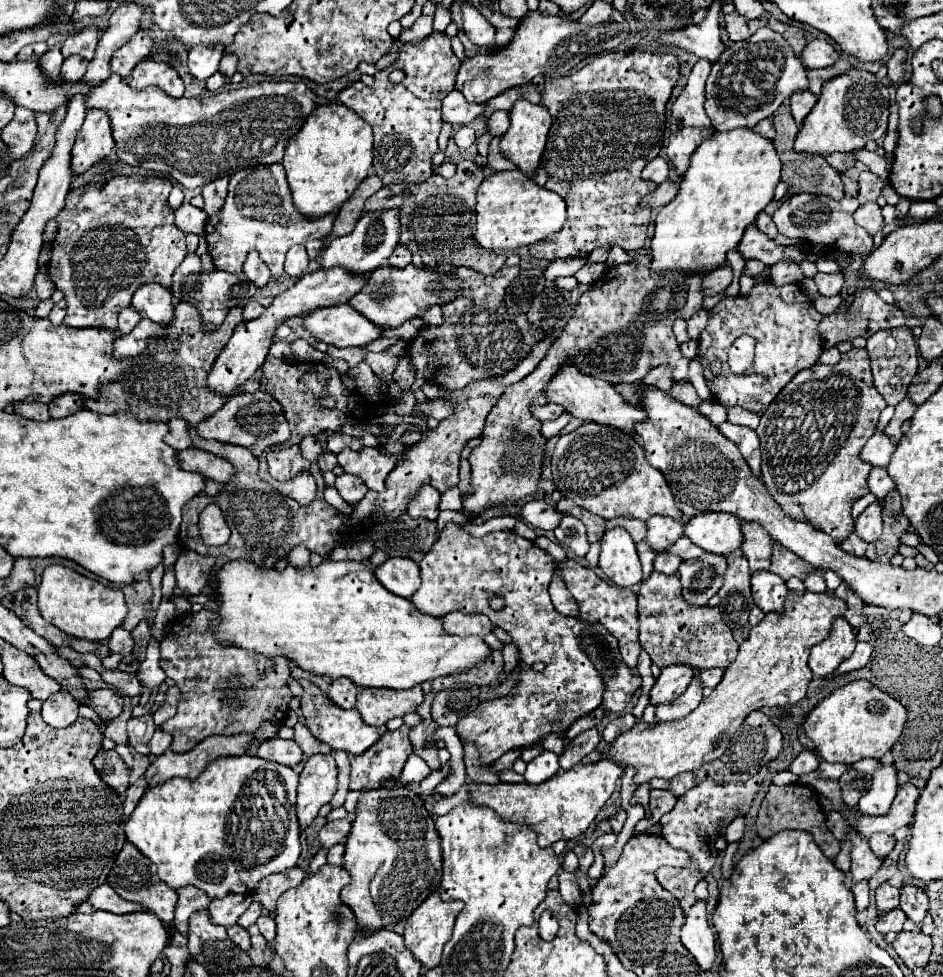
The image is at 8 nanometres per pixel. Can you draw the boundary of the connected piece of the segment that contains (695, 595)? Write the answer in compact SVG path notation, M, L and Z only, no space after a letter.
M703 553L697 559L681 563L679 575L683 583L683 597L693 605L707 605L707 601L721 589L727 571L723 555Z

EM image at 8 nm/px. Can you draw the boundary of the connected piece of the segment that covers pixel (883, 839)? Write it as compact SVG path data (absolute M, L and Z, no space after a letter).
M877 833L873 837L869 837L869 845L871 845L871 851L877 855L877 857L887 857L889 851L893 849L895 845L895 837L891 835L885 835L885 833Z

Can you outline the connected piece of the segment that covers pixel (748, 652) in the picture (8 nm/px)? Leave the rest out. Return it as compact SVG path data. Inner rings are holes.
M789 591L783 613L767 613L765 619L749 631L749 637L739 645L735 663L725 669L717 689L713 689L689 717L667 723L639 721L633 729L621 733L609 751L595 749L585 755L581 763L611 759L623 767L633 767L633 781L641 785L653 777L671 779L683 771L695 771L703 763L719 759L725 753L729 739L751 711L795 705L805 697L809 681L813 679L813 671L807 665L809 651L829 637L833 619L843 617L845 611L847 603L833 593L805 591L803 595L797 595L795 591Z

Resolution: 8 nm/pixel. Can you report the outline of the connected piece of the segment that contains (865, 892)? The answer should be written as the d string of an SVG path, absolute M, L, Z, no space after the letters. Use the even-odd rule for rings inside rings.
M867 881L855 883L855 885L851 887L851 891L853 891L853 895L855 895L857 911L863 911L863 909L867 909L867 905L869 905L869 885L867 885Z

